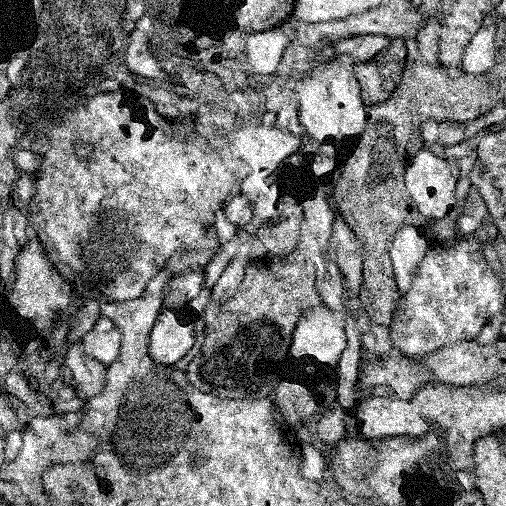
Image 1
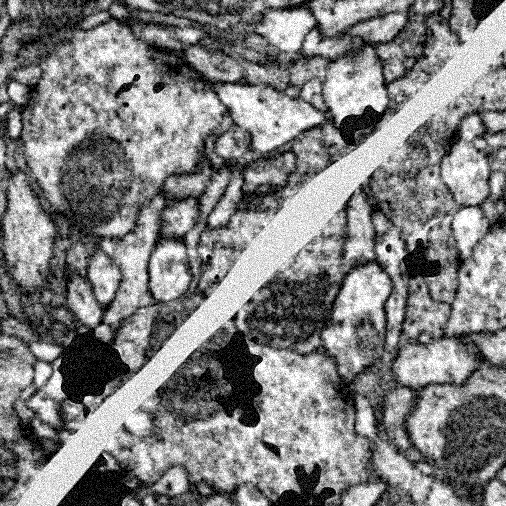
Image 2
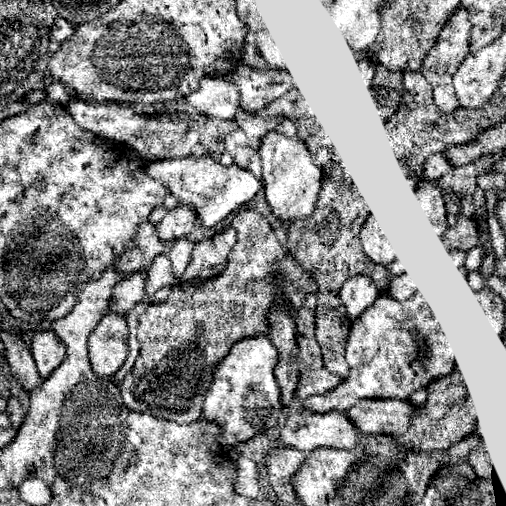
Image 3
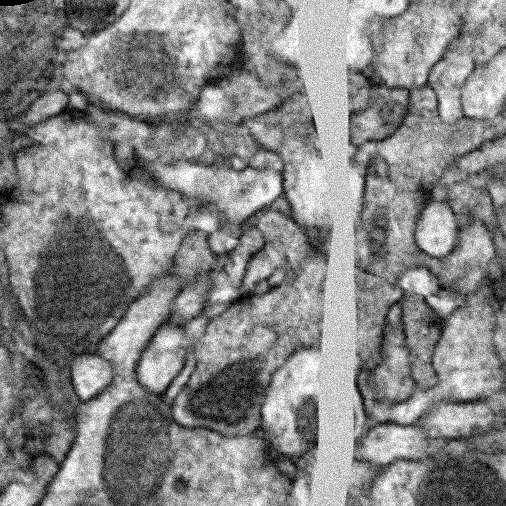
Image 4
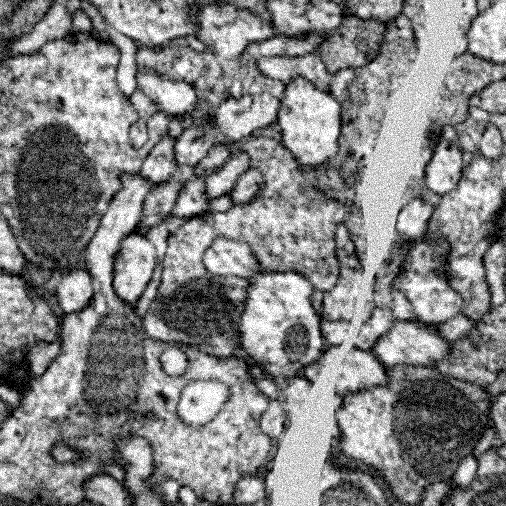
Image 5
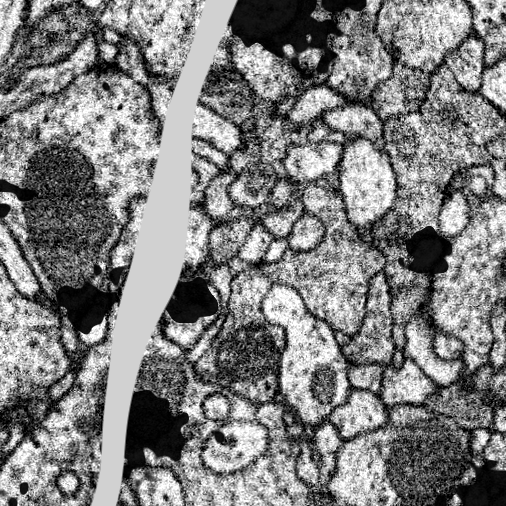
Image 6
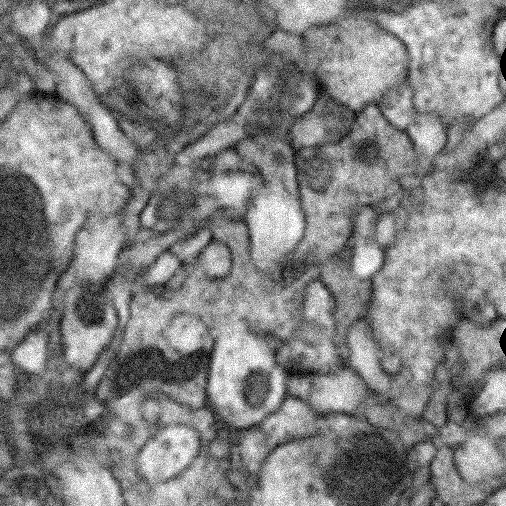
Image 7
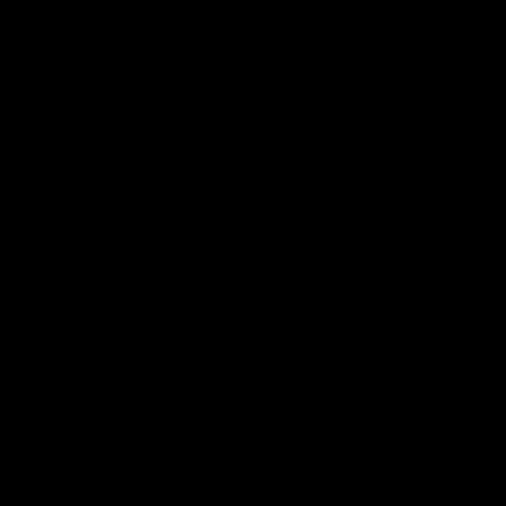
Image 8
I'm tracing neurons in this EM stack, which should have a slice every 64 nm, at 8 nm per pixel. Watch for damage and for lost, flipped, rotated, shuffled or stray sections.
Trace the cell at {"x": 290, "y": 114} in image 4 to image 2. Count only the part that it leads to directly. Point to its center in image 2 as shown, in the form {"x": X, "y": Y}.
{"x": 377, "y": 31}

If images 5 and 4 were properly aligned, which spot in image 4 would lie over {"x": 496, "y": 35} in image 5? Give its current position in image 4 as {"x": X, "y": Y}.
{"x": 491, "y": 97}

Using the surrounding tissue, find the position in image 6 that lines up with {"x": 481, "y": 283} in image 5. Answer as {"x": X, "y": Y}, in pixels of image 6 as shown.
{"x": 487, "y": 327}

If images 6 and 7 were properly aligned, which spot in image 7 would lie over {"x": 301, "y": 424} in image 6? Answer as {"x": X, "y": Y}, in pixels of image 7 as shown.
{"x": 232, "y": 429}

